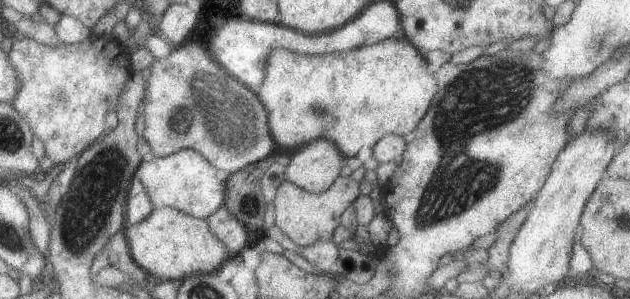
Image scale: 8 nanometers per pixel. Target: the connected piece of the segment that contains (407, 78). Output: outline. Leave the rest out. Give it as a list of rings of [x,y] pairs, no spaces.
[[[403,37],[324,56],[281,48],[269,60],[268,78],[260,90],[260,98],[268,104],[268,112],[272,112],[271,129],[282,148],[300,148],[318,139],[330,139],[346,157],[356,157],[366,146],[374,149],[388,133],[404,136],[412,132],[427,116],[430,102],[434,102],[439,91],[437,78],[428,72],[428,63]]]

